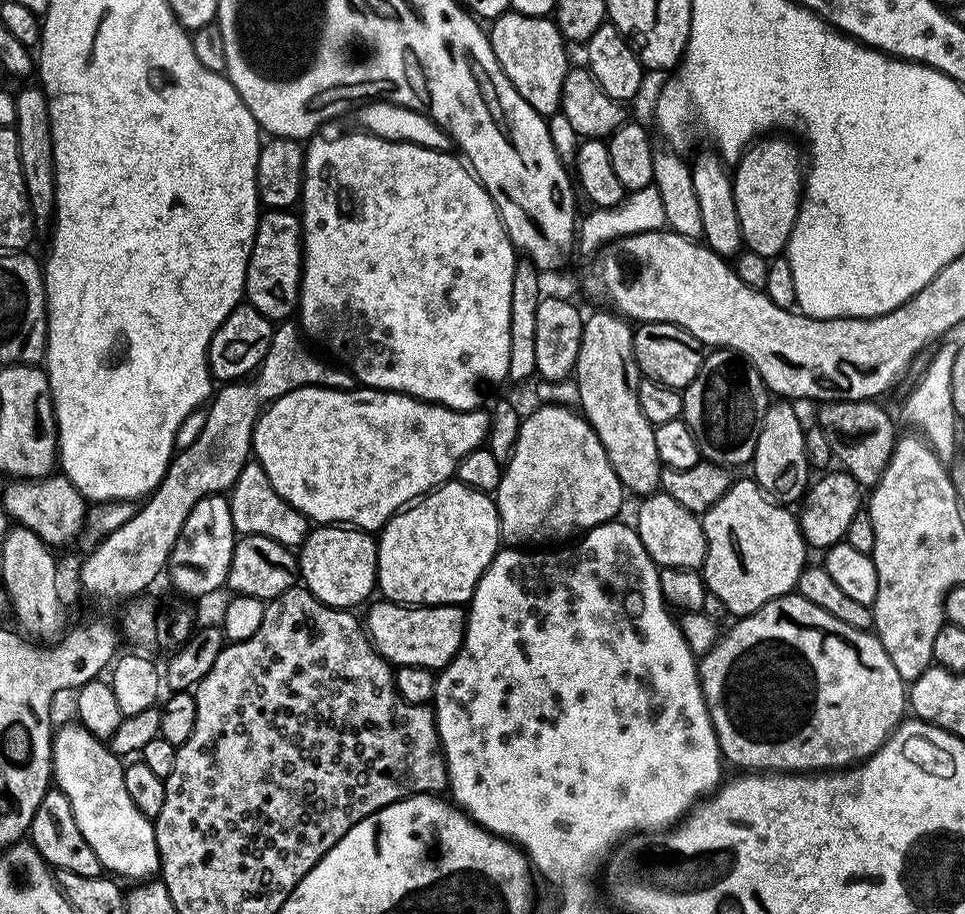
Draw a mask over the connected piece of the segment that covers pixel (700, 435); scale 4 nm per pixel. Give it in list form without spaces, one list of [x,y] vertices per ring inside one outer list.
[[[709,351],[704,357],[698,374],[690,381],[687,388],[683,389],[682,395],[684,398],[682,419],[700,443],[701,457],[707,463],[720,464],[729,470],[736,470],[739,464],[747,465],[758,446],[762,418],[766,418],[766,410],[770,403],[770,393],[754,365],[749,364],[743,356],[734,352]]]

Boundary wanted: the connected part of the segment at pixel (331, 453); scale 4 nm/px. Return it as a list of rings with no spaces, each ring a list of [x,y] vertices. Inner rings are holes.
[[[353,386],[347,390],[342,388],[296,388],[292,392],[288,392],[285,396],[279,396],[277,400],[271,401],[261,411],[260,415],[256,418],[256,425],[252,431],[252,452],[254,453],[255,463],[262,466],[262,470],[266,474],[266,478],[270,478],[270,486],[272,489],[283,498],[290,506],[294,506],[294,510],[298,510],[307,520],[316,526],[351,526],[359,528],[361,530],[379,530],[396,515],[397,512],[401,511],[405,506],[411,505],[417,498],[423,497],[425,494],[432,491],[433,488],[440,487],[441,484],[449,483],[455,477],[456,467],[462,462],[462,458],[466,458],[466,454],[470,454],[476,448],[485,447],[488,439],[488,422],[490,416],[487,411],[475,408],[469,412],[463,412],[462,410],[454,410],[453,408],[447,408],[441,404],[430,404],[426,400],[417,400],[414,396],[405,396],[403,392],[386,392],[378,388],[366,388],[363,386]]]

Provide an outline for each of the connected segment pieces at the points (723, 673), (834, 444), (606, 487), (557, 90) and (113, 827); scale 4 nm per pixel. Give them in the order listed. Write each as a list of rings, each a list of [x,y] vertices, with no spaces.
[[[798,594],[779,596],[758,611],[748,616],[741,616],[736,625],[728,633],[721,635],[710,651],[699,657],[700,685],[712,725],[718,738],[720,755],[729,765],[737,764],[737,769],[752,772],[822,772],[825,770],[843,770],[859,765],[874,755],[888,741],[888,735],[900,725],[906,716],[906,682],[894,670],[894,662],[890,662],[890,654],[882,646],[882,642],[871,631],[863,632],[854,626],[846,626],[846,622],[838,622],[834,614],[826,614],[826,610],[818,610],[814,602],[806,602]]]
[[[833,400],[819,405],[818,427],[826,434],[833,457],[844,463],[843,471],[851,474],[864,490],[872,489],[882,478],[898,439],[891,414],[878,405],[870,400]]]
[[[540,404],[536,406],[536,409],[529,416],[527,413],[521,419],[520,429],[518,430],[518,442],[514,442],[512,456],[508,463],[503,465],[500,481],[494,493],[498,518],[500,519],[501,541],[508,546],[548,546],[551,545],[548,544],[551,540],[560,540],[556,542],[571,541],[573,538],[588,532],[591,528],[596,528],[599,524],[613,523],[619,517],[616,515],[619,514],[620,507],[624,504],[624,496],[626,497],[626,489],[622,486],[618,474],[614,474],[614,466],[610,466],[610,458],[606,458],[606,450],[602,446],[602,442],[598,442],[598,434],[588,425],[583,415],[579,411],[563,404]]]
[[[507,11],[490,24],[490,39],[494,58],[502,66],[506,78],[522,94],[527,104],[542,117],[559,112],[562,102],[562,82],[570,67],[568,48],[564,35],[555,19],[547,16],[527,16],[521,12]]]
[[[79,722],[71,723],[61,728],[59,725],[52,737],[52,780],[55,787],[70,798],[70,810],[74,810],[74,822],[78,822],[82,838],[86,838],[90,850],[98,854],[101,869],[117,872],[112,873],[117,877],[129,876],[136,880],[132,882],[155,877],[160,870],[156,826],[134,806],[134,798],[130,798],[126,790],[121,757],[113,754],[105,741],[91,736]]]

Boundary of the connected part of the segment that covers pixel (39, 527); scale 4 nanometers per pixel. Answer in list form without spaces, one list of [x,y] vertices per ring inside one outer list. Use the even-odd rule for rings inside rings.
[[[49,474],[39,480],[12,478],[4,488],[2,510],[9,521],[26,530],[34,530],[45,544],[68,544],[81,535],[86,519],[84,495],[63,474]]]

